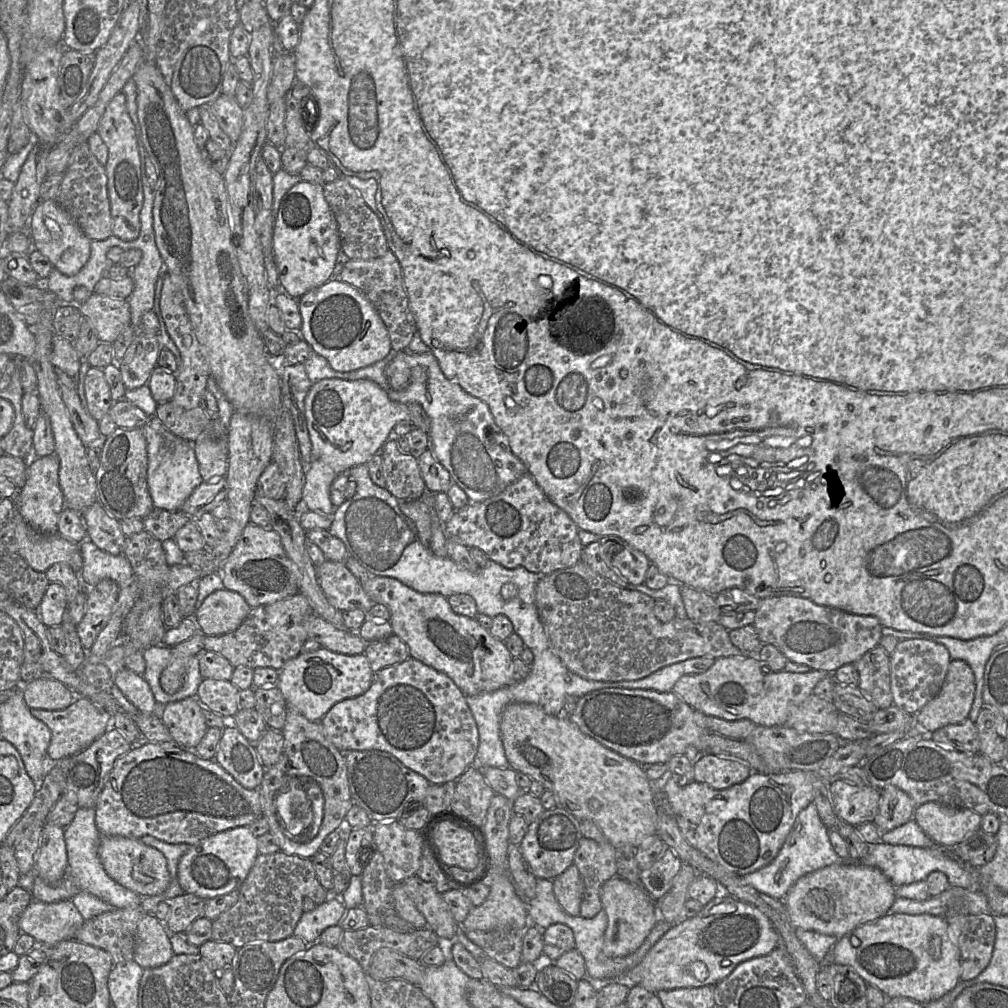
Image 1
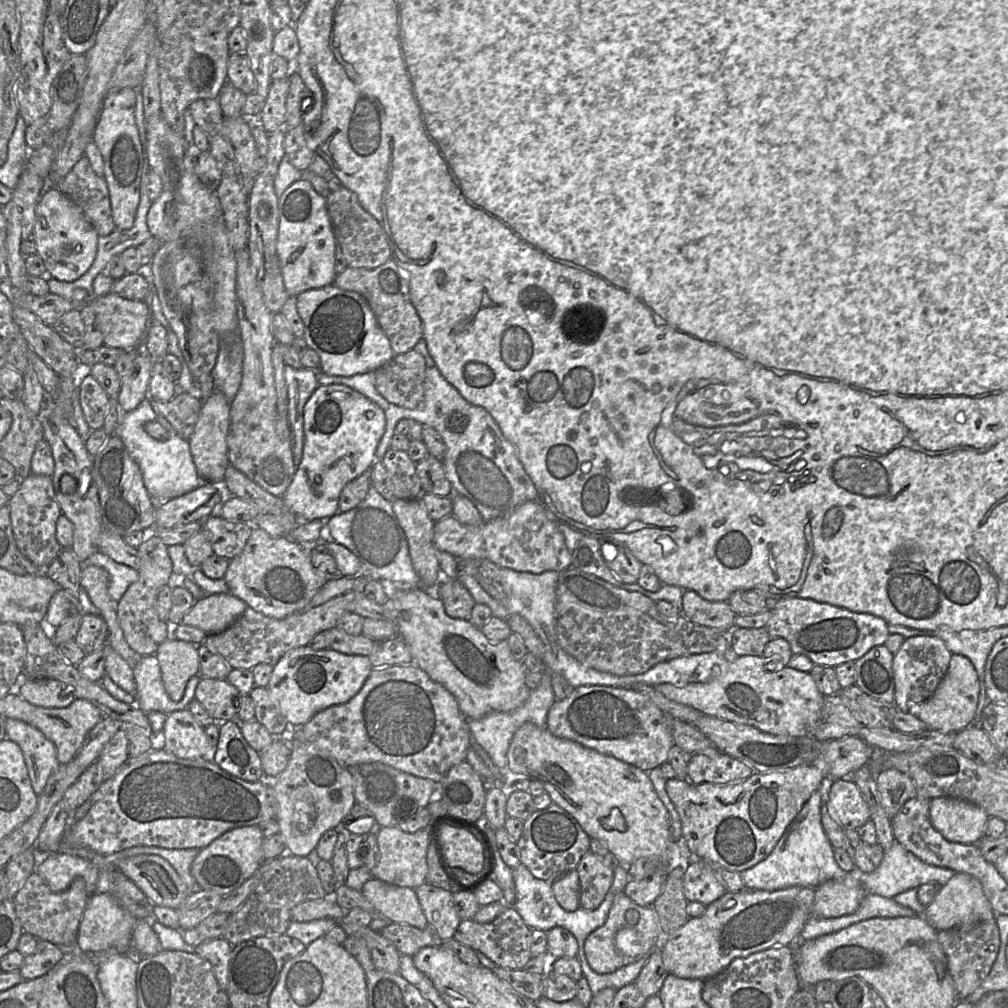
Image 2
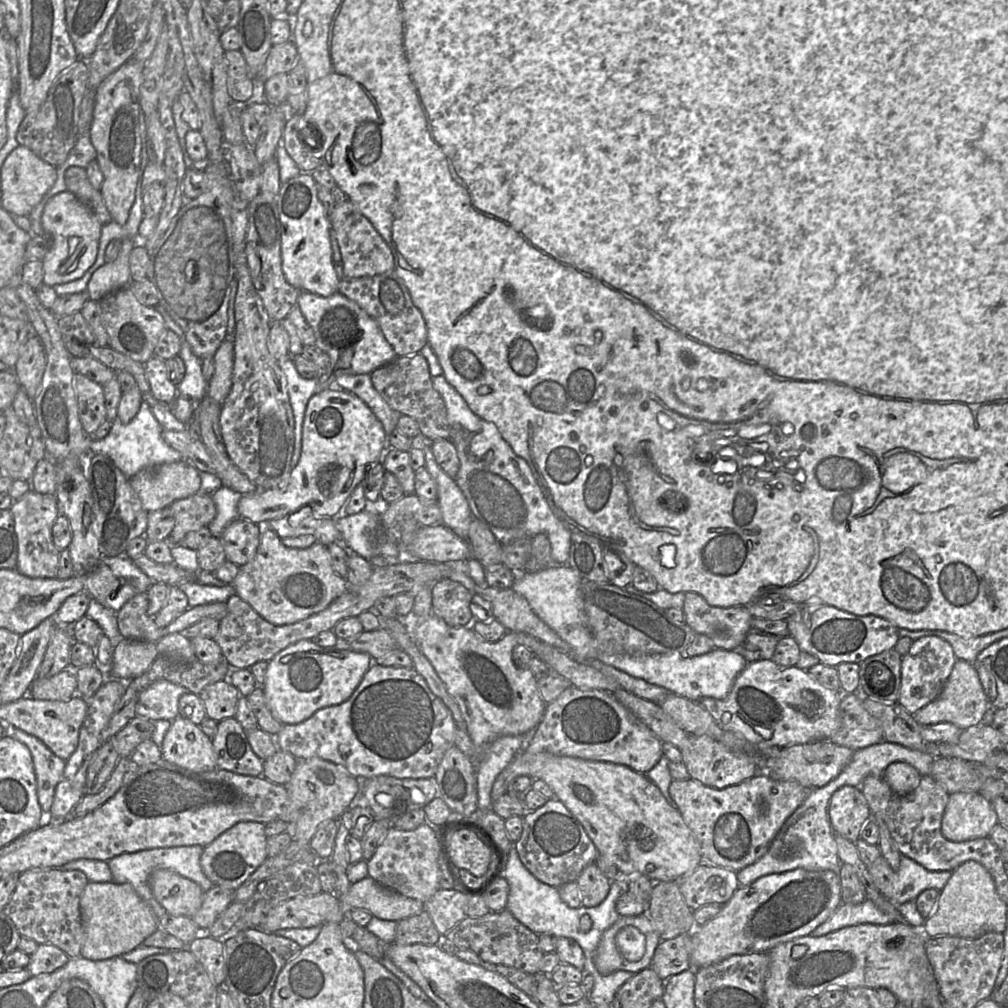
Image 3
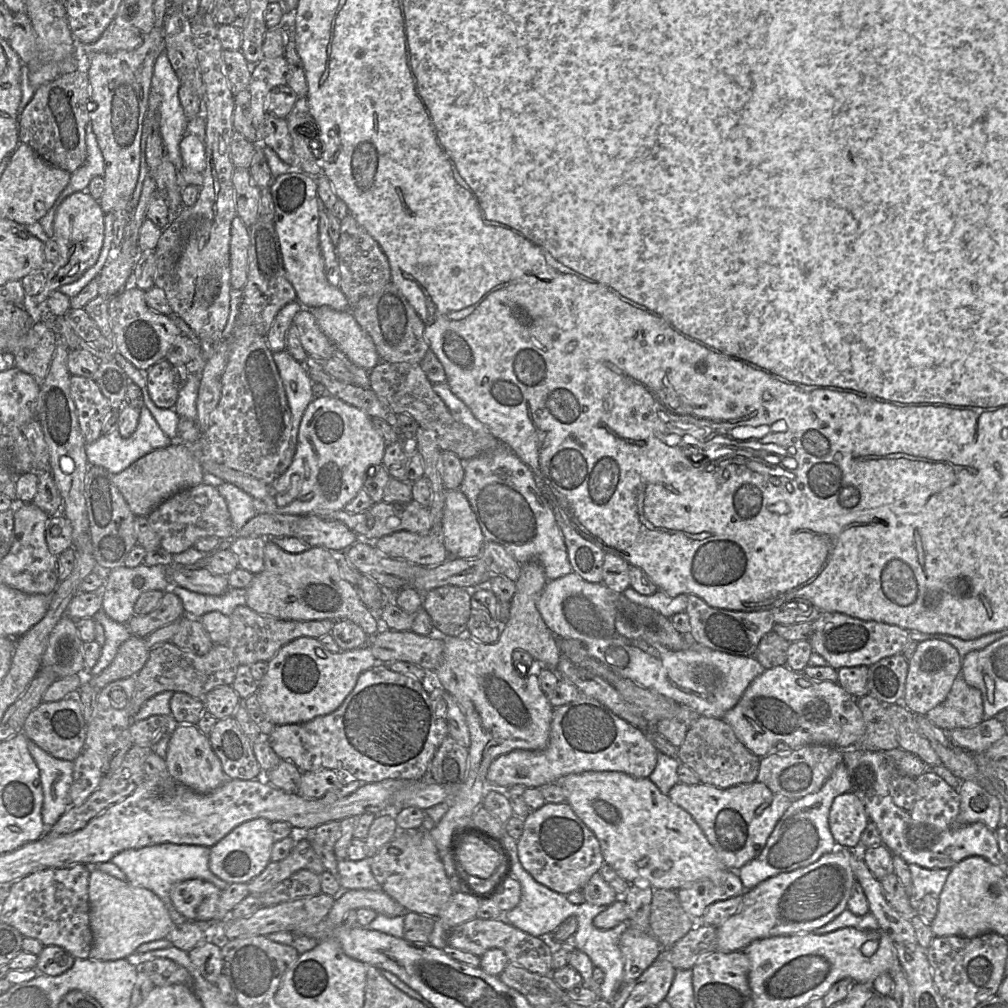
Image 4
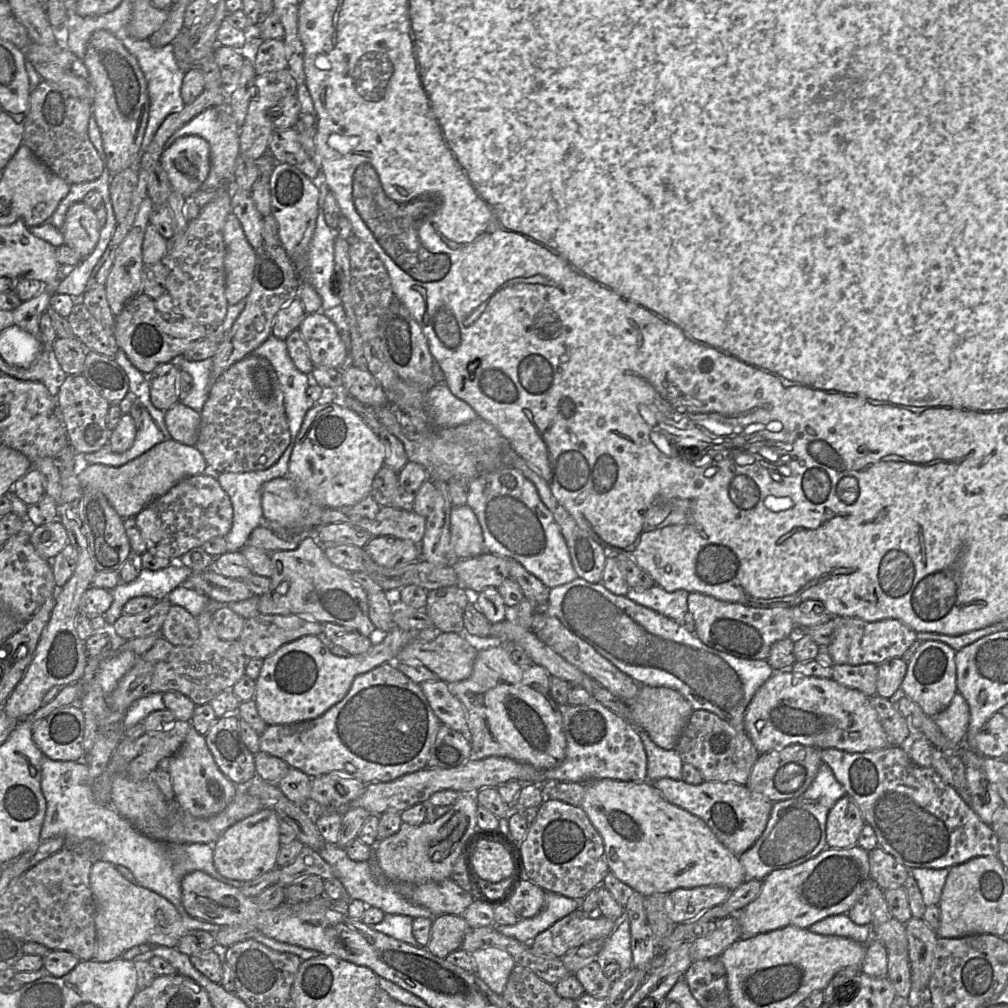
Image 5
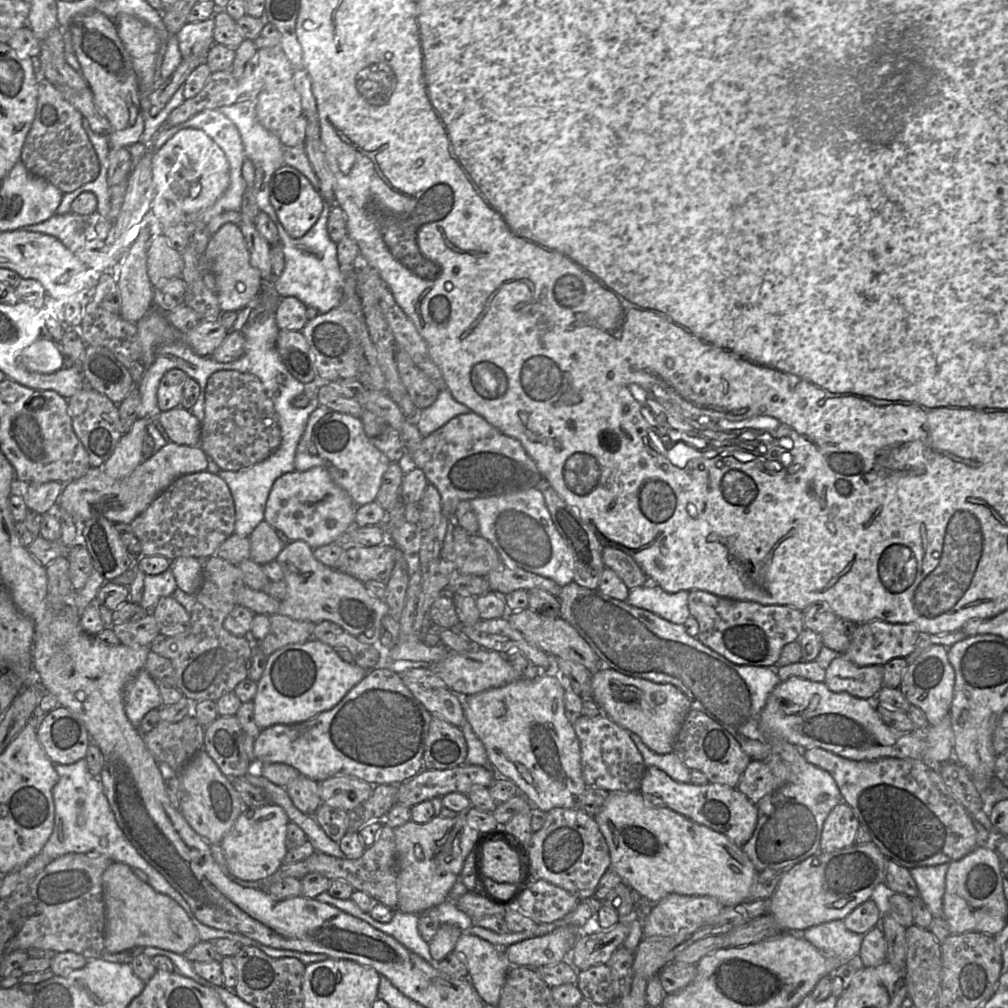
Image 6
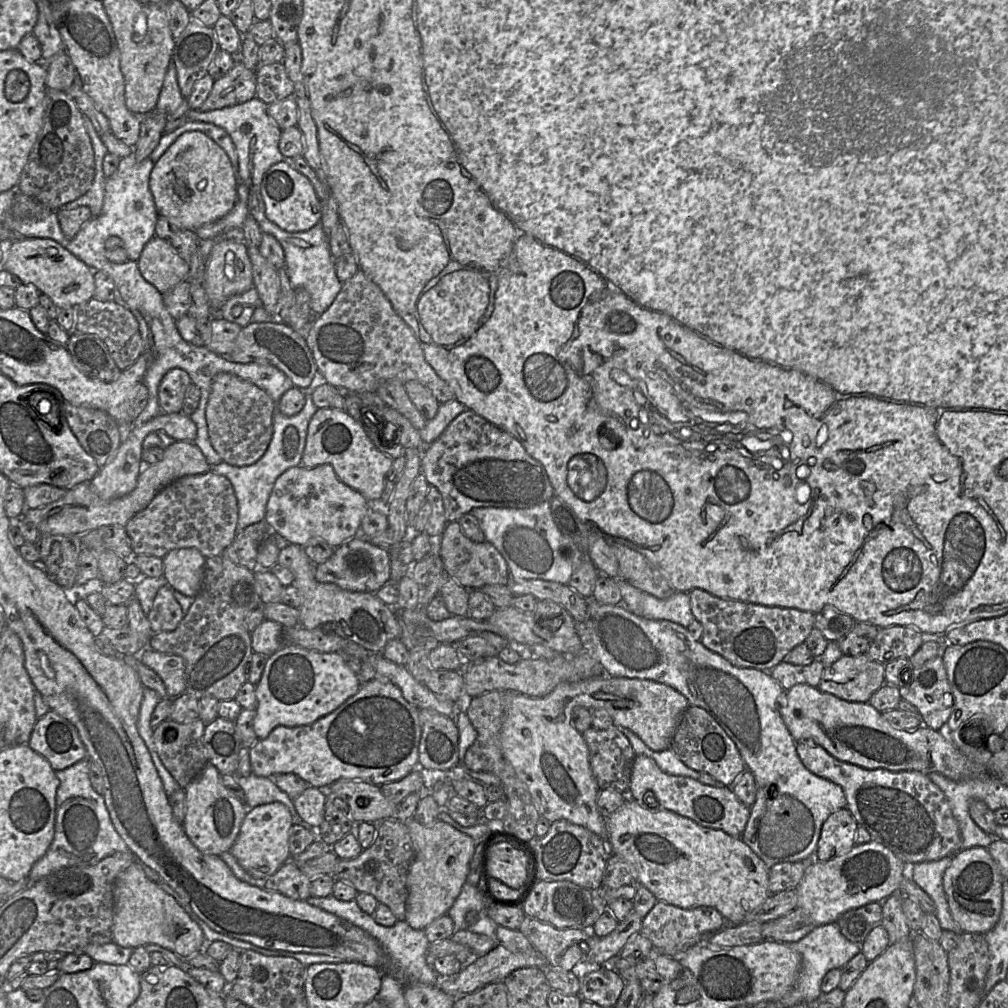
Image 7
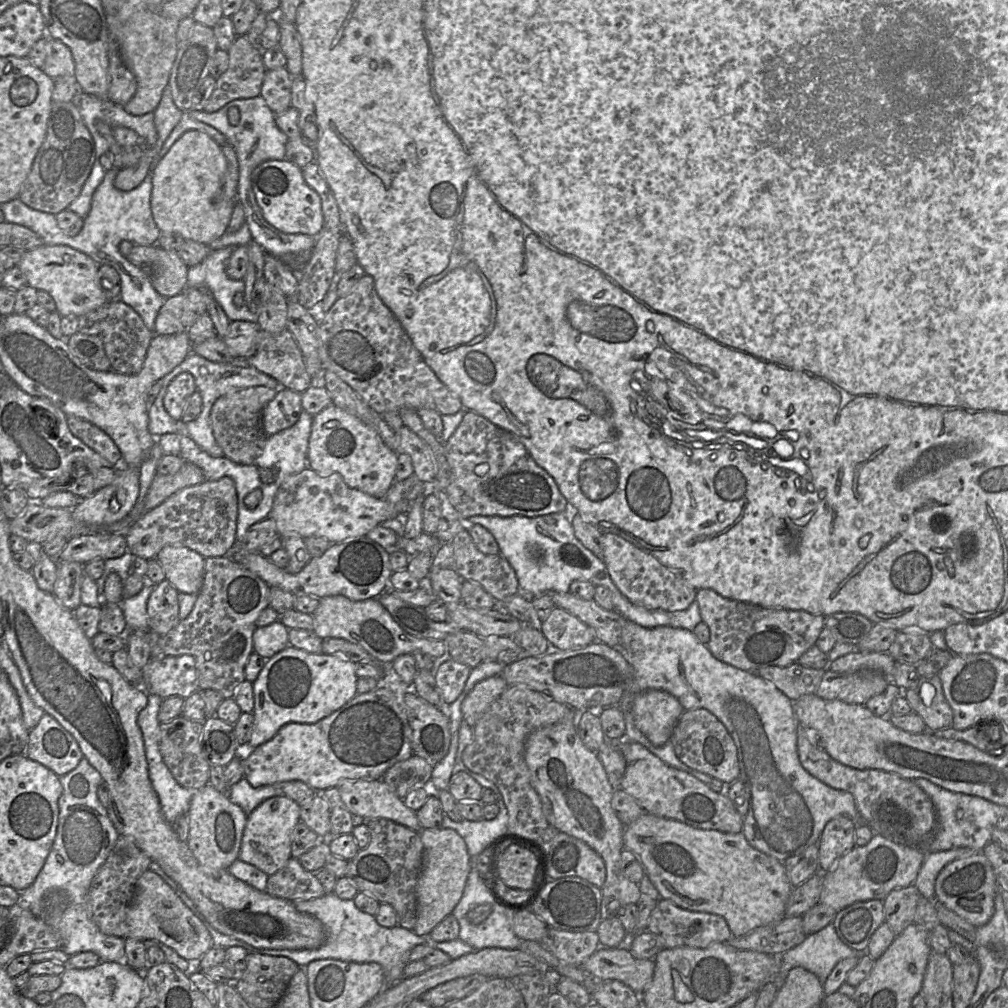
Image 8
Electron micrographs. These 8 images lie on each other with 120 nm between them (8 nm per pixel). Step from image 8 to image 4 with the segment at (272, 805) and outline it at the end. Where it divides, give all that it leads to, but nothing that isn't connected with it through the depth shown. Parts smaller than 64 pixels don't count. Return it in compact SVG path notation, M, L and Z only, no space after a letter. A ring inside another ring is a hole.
M265 818L249 820L235 827L210 847L209 869L211 872L229 884L248 883L258 876L271 861L270 854L274 840L270 823Z

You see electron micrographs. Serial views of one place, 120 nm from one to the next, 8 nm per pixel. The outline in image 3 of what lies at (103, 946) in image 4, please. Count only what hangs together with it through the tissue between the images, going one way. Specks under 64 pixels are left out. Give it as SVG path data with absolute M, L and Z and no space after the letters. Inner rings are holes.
M88 882L80 901L83 943L81 957L105 960L128 953L152 935L159 922L152 908L130 884Z

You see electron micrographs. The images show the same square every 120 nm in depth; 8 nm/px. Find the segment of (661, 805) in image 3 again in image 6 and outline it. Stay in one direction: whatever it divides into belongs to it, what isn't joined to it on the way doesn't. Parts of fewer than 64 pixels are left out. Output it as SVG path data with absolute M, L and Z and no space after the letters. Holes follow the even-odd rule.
M639 790L609 792L594 819L608 844L611 868L624 883L649 902L658 903L669 894L710 896L724 907L750 899L758 871L741 847L724 834L698 824L666 806L657 807L645 801Z

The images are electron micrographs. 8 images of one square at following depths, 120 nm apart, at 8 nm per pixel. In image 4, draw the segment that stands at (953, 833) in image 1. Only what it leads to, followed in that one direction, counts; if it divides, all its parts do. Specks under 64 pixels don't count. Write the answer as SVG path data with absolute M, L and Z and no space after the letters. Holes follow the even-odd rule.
M970 780L961 783L958 794L960 809L952 828L980 822L995 831L1002 825L1003 807L997 796Z

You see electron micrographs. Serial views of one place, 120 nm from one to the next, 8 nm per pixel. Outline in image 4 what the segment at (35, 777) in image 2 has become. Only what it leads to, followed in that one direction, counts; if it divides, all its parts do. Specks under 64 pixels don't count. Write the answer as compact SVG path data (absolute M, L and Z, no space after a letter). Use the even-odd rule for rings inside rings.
M31 740L28 749L39 768L43 791L42 821L49 828L74 805L70 799L73 761L56 758Z

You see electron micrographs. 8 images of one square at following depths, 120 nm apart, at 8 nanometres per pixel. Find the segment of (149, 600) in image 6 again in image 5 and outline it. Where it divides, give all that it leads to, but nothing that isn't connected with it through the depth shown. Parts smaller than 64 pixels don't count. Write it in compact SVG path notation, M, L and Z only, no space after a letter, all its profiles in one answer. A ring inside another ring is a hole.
M180 559L159 570L142 568L135 580L128 583L121 581L111 590L113 601L104 616L109 624L113 624L122 615L123 606L134 597L151 596L158 601L165 599L173 589L185 584L192 572L180 563Z

